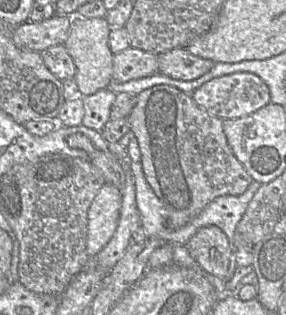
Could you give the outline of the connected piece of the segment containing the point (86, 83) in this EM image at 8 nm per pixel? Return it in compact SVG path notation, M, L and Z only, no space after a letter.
M72 16L69 36L64 42L65 49L75 64L75 80L80 96L88 96L107 88L112 79L113 53L109 47L111 26L106 18L85 18Z

